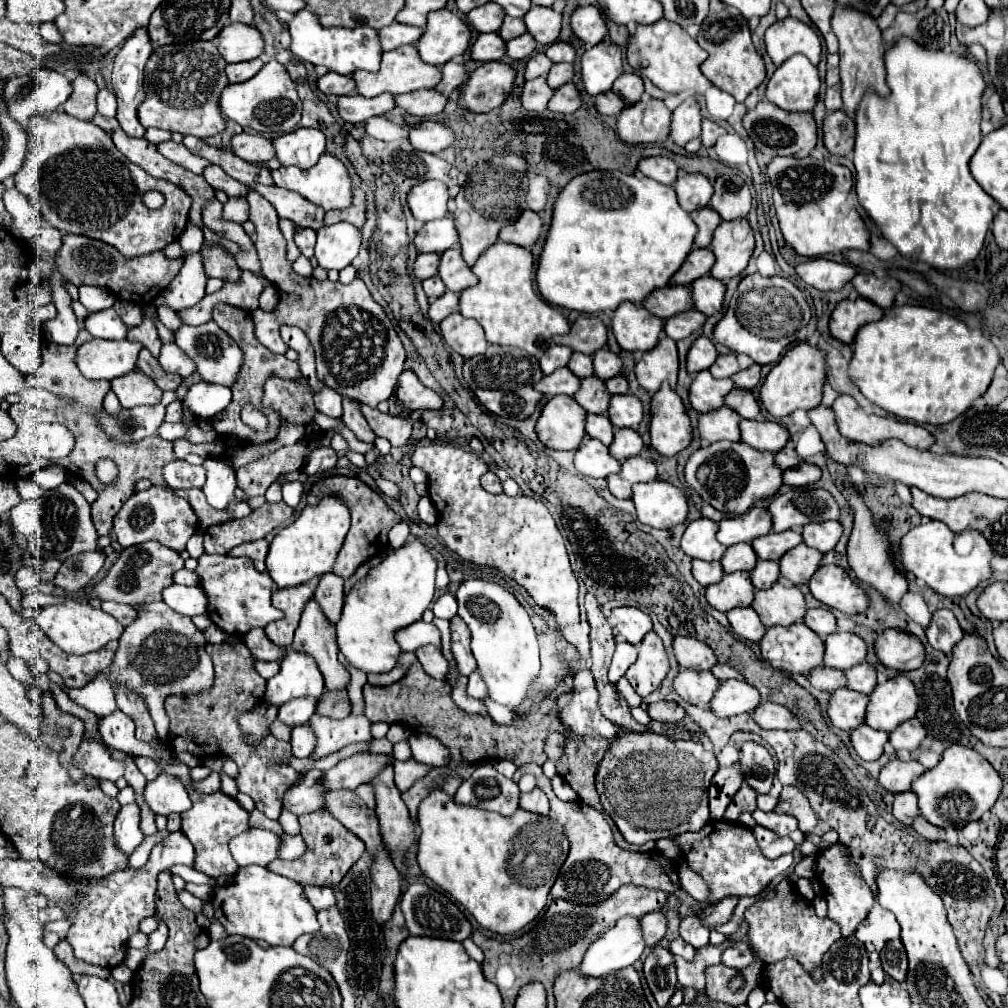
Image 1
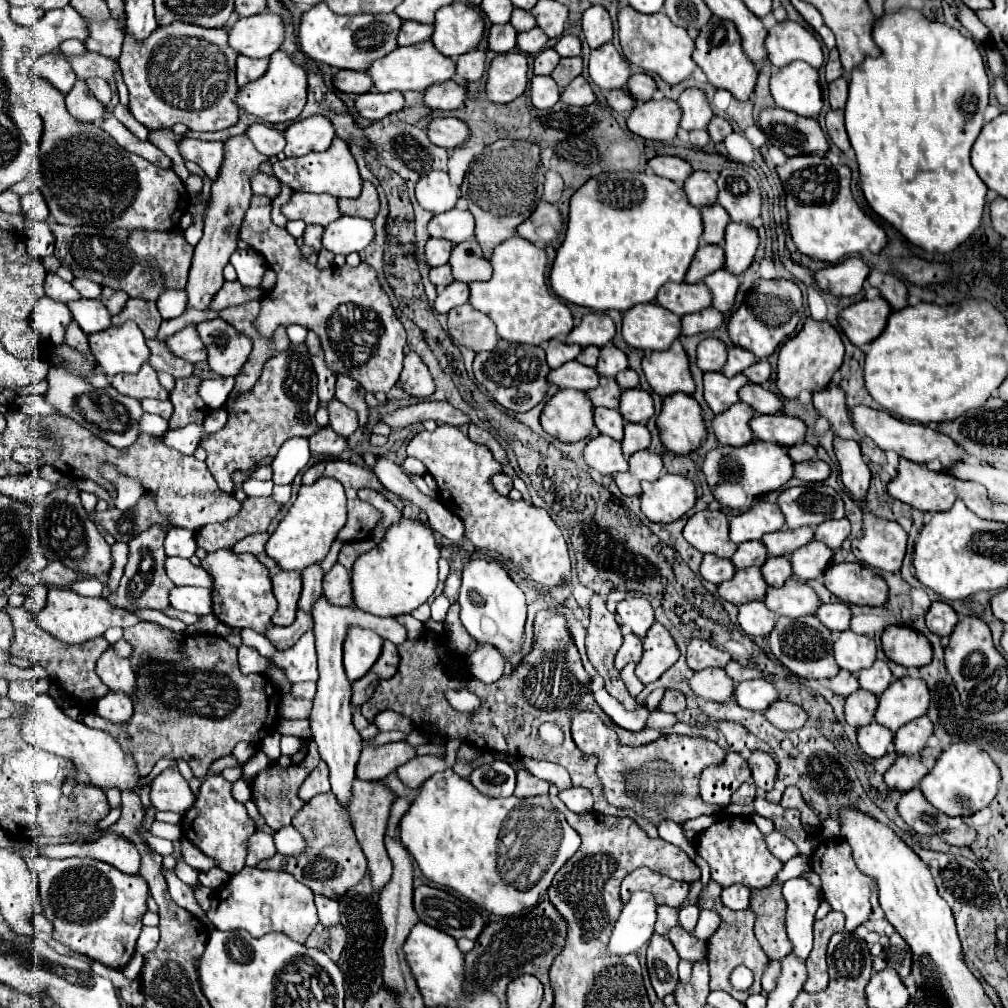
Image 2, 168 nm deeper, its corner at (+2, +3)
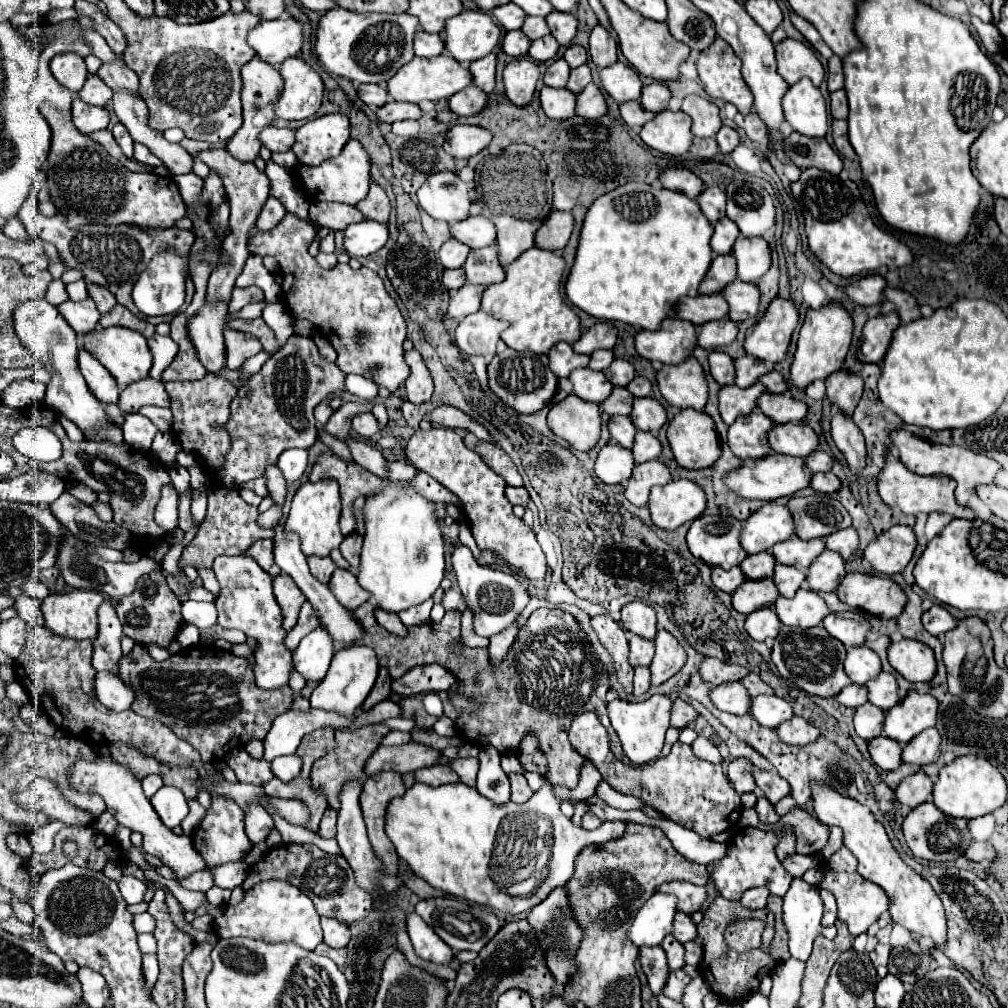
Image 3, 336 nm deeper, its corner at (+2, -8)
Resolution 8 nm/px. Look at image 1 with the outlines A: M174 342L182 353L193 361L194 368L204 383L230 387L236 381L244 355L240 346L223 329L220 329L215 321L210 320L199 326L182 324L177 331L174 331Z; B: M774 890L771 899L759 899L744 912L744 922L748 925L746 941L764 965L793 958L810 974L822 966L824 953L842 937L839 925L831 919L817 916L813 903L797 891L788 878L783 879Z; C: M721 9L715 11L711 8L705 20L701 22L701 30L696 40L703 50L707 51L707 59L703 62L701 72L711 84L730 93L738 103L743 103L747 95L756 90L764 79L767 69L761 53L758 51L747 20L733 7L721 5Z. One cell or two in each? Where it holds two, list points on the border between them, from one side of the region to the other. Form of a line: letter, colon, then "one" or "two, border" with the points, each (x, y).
A: one
B: one
C: one

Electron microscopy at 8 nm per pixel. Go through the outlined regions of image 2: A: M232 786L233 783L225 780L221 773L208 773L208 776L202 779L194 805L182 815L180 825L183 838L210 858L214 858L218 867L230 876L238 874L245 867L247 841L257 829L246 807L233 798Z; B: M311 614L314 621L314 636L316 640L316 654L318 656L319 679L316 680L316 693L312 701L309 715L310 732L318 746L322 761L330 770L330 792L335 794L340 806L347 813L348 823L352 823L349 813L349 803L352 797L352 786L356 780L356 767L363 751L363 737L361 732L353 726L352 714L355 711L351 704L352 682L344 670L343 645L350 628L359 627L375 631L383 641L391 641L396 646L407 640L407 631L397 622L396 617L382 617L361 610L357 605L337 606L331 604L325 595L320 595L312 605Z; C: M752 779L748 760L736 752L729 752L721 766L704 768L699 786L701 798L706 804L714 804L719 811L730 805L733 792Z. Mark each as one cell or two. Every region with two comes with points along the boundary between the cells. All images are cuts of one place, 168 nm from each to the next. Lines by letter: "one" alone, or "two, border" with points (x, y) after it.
A: one
B: one
C: one

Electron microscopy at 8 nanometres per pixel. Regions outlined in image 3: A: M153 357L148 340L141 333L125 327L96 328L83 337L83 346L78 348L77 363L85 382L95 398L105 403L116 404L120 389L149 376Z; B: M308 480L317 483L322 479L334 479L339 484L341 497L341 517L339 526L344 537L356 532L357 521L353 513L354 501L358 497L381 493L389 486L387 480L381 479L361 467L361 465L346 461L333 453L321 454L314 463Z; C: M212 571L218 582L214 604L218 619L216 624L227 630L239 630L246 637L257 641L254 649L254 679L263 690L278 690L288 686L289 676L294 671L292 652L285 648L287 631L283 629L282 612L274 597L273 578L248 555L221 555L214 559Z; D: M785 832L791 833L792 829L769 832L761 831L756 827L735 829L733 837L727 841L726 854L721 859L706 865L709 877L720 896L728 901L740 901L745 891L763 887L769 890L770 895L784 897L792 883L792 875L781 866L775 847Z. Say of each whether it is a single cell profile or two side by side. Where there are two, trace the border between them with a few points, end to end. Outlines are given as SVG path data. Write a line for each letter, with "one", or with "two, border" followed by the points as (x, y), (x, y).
A: two, border (82, 348), (114, 378), (120, 388)
B: one
C: one
D: one

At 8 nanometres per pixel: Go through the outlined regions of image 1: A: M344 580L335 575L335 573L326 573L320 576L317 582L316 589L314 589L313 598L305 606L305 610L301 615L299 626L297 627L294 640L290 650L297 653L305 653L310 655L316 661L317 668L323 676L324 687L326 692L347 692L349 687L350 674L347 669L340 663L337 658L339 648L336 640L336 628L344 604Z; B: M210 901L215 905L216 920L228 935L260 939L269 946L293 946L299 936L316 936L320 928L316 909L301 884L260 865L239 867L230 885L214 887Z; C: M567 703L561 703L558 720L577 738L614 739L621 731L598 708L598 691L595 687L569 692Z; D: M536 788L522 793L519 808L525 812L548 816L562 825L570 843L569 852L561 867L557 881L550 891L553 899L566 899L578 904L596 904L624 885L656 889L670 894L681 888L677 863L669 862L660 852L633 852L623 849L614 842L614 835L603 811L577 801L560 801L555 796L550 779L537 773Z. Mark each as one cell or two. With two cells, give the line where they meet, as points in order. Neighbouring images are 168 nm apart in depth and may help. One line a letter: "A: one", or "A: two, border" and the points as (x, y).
A: two, border (312, 599), (317, 603), (324, 617), (333, 624)
B: one
C: one
D: two, border (536, 788), (547, 797), (549, 802), (548, 815)

